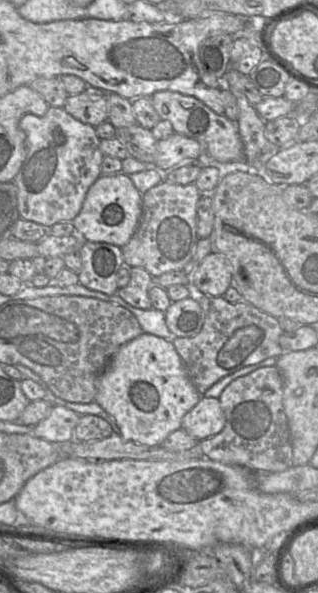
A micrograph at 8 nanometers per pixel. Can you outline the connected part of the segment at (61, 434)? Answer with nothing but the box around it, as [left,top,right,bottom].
[31,406,80,443]

